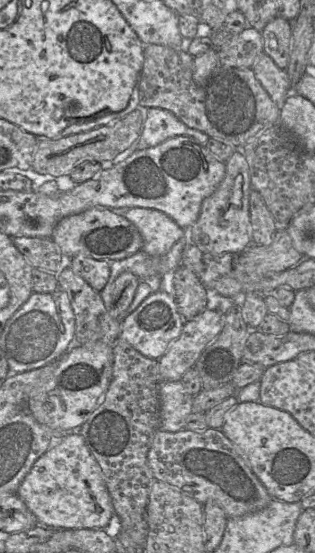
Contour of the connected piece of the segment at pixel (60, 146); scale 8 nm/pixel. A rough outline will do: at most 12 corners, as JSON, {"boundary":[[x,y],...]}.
{"boundary":[[138,110],[97,129],[43,139],[33,170],[69,175],[85,161],[118,161],[137,142]]}

